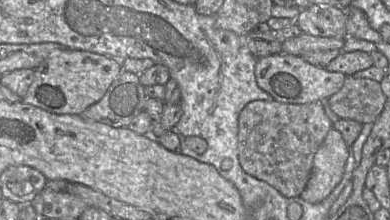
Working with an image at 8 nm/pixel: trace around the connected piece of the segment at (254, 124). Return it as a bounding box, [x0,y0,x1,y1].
[238,100,333,197]

